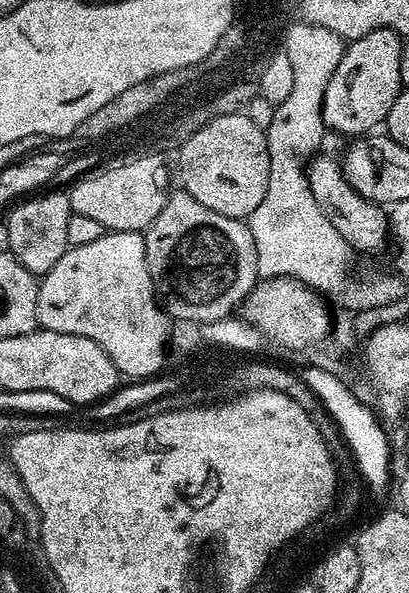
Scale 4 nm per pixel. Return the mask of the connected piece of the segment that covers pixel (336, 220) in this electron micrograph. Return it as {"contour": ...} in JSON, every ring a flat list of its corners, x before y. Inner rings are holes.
{"contour":[[325,152,313,155,308,162,306,179,310,181,312,196,316,196,316,204,320,204,320,212,324,212,324,216,328,216,332,228,336,228,336,232,340,232,340,236,344,236,344,240,350,245,351,251,363,250,364,253,370,254,373,250,380,249,385,242,388,242,391,233,387,211,378,203,362,198,356,192,356,188,352,188,352,184,348,184,348,180,342,174,342,163,337,157,333,158,332,155,325,154]]}

